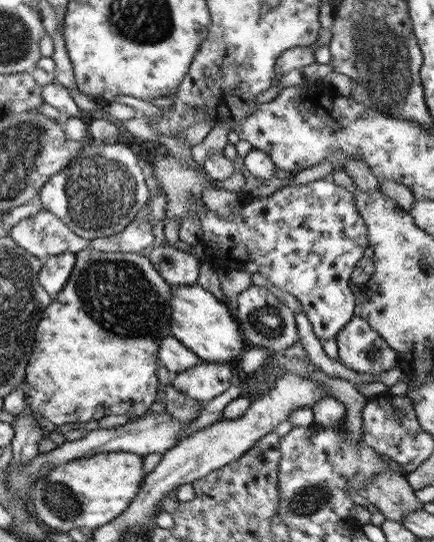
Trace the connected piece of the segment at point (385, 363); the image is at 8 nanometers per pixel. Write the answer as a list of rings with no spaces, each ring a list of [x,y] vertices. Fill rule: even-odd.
[[[352,316],[346,325],[335,335],[337,359],[351,371],[377,375],[397,366],[398,355],[361,317]]]

